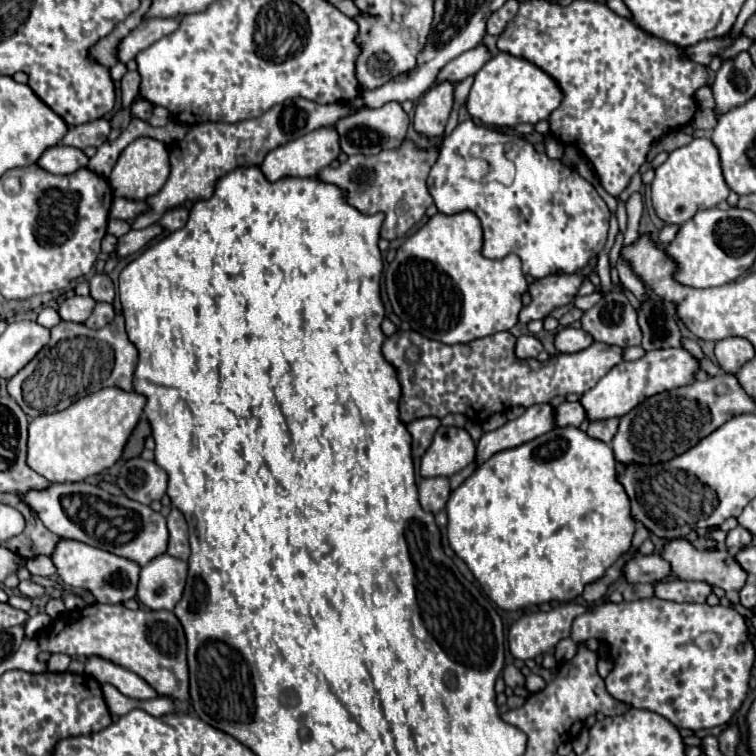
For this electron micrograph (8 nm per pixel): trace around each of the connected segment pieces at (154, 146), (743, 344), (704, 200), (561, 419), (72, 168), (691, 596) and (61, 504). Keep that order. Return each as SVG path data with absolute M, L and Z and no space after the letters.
M139 137L133 143L129 143L127 149L121 153L107 181L115 197L125 197L129 201L145 201L147 197L153 197L163 189L167 177L169 177L169 151L165 143L147 139L147 137Z
M727 337L717 341L715 345L715 357L719 367L727 375L737 375L737 371L755 357L753 345L743 337Z
M693 139L689 145L669 153L669 159L655 171L651 183L651 201L657 217L665 223L681 225L701 209L717 207L729 197L729 187L721 173L719 151L711 139Z
M565 401L565 403L557 405L553 409L553 413L555 413L555 427L569 427L569 425L579 427L581 421L585 419L585 409L581 407L579 401L575 401L575 403Z
M55 145L51 149L47 149L41 159L37 161L39 167L43 167L49 173L57 173L57 175L69 175L75 173L83 167L87 167L89 157L77 149L77 147L65 147L65 145Z
M667 579L661 583L655 583L655 597L669 599L677 603L705 603L707 595L711 593L711 585L705 581L681 581L681 579Z
M55 483L47 489L31 489L17 495L29 509L33 509L43 525L65 539L83 541L87 545L111 551L115 555L137 561L141 567L153 557L167 551L165 517L147 505L141 505L125 495L111 495L109 491L91 483Z

